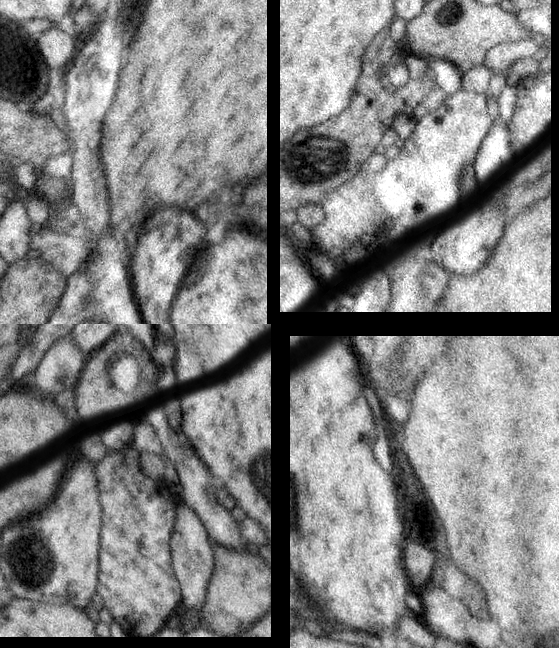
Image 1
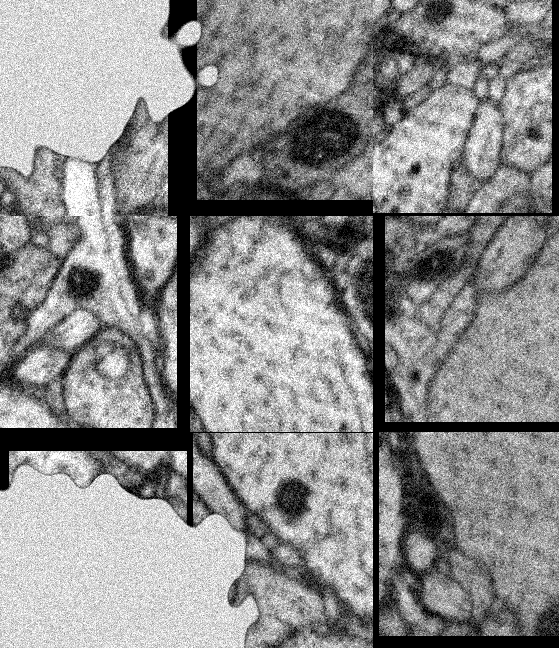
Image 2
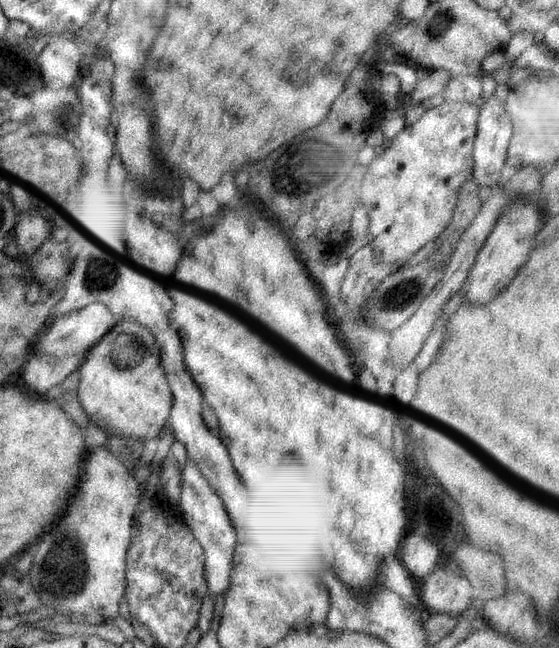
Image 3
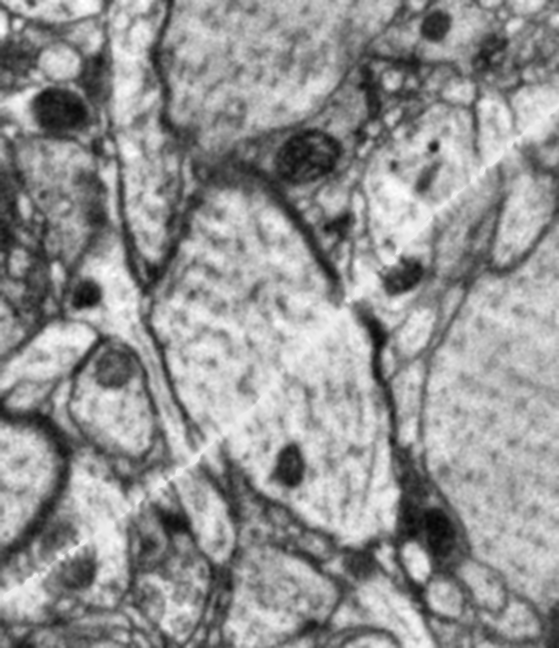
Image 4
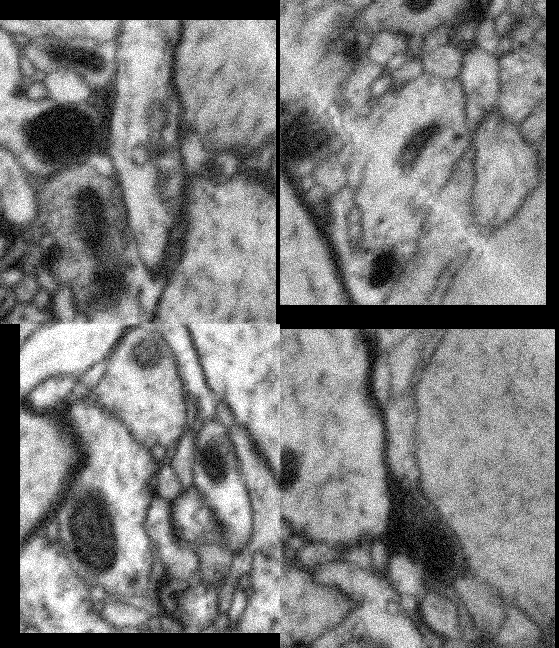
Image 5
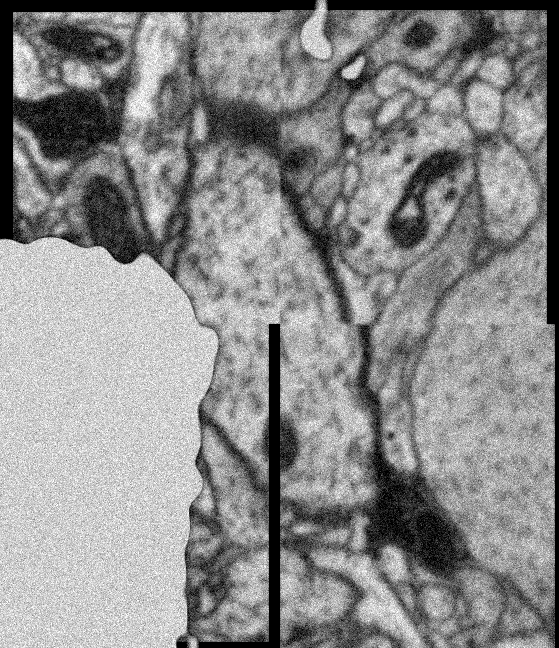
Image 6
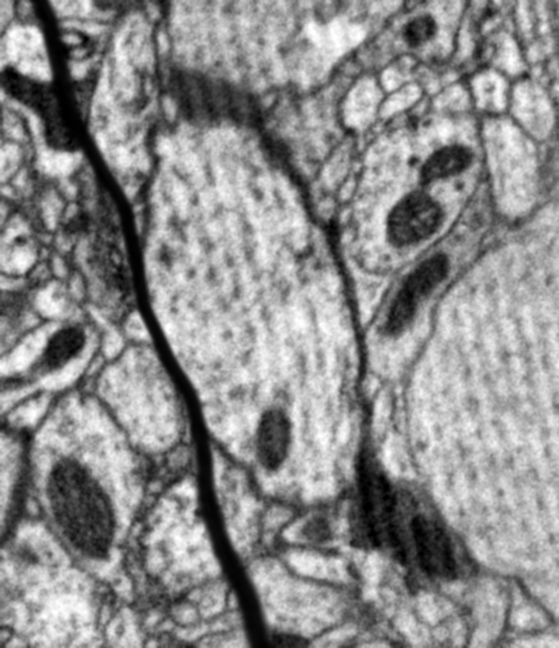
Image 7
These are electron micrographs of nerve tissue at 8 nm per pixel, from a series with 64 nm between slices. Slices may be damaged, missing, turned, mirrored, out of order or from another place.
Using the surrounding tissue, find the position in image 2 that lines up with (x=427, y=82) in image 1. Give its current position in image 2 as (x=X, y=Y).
(x=418, y=73)

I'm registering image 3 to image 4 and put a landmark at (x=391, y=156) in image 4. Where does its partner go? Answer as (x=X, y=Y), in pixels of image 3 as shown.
(x=390, y=163)

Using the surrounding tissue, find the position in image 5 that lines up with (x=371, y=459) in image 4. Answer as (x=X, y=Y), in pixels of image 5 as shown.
(x=365, y=474)

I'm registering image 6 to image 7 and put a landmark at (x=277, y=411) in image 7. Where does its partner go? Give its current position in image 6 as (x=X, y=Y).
(x=286, y=405)

